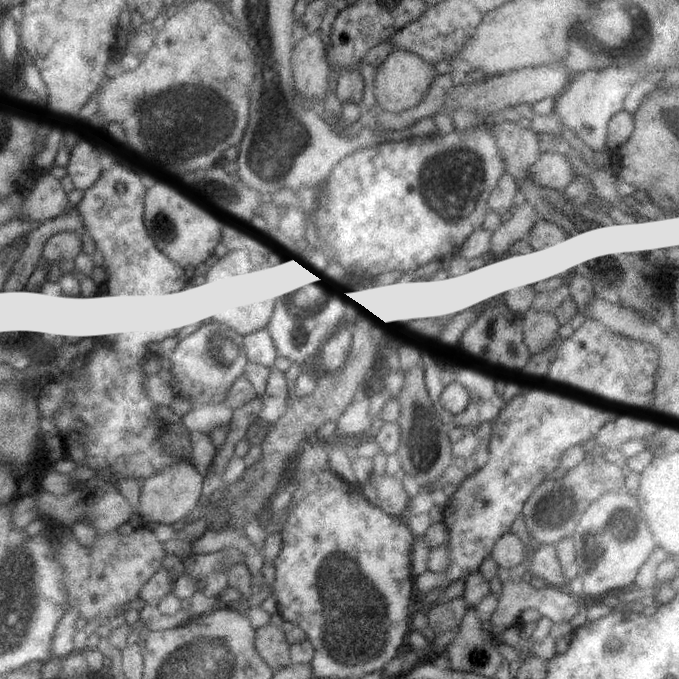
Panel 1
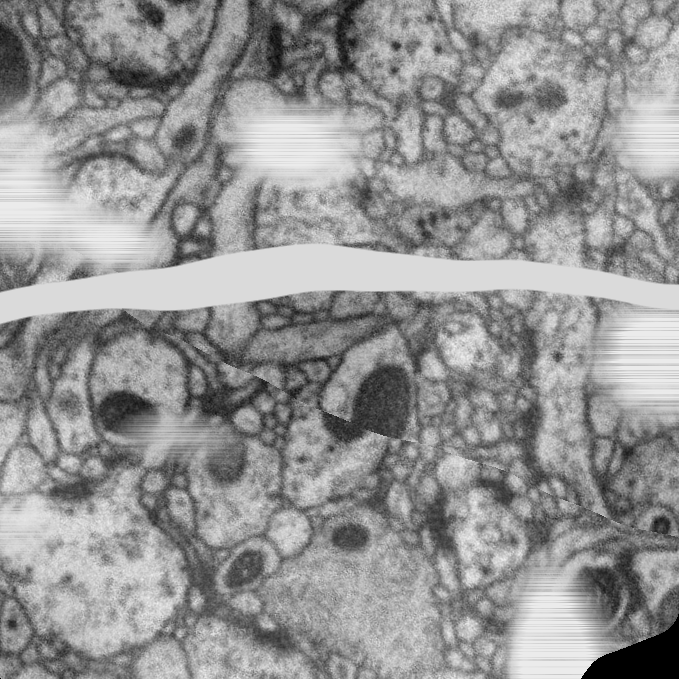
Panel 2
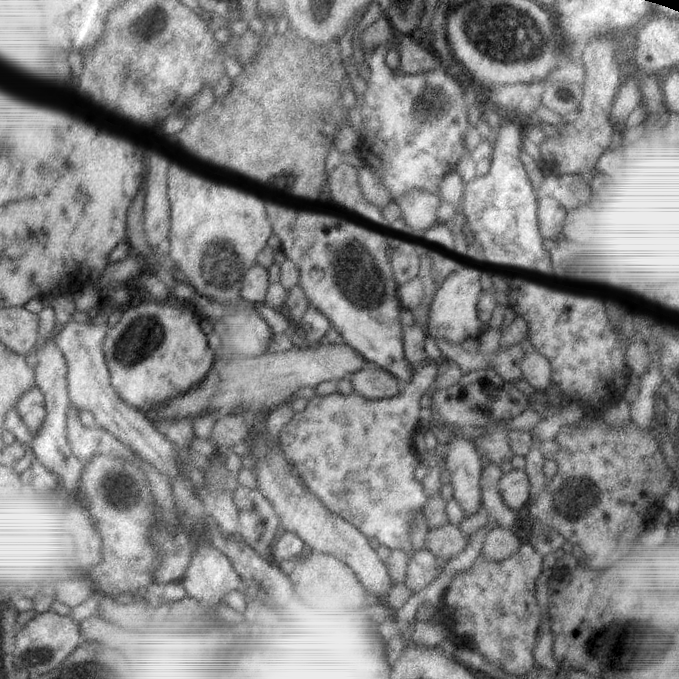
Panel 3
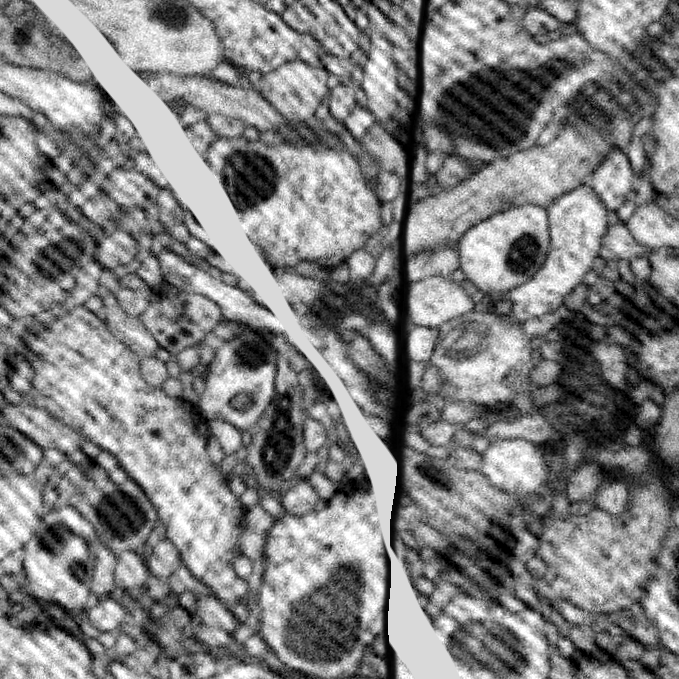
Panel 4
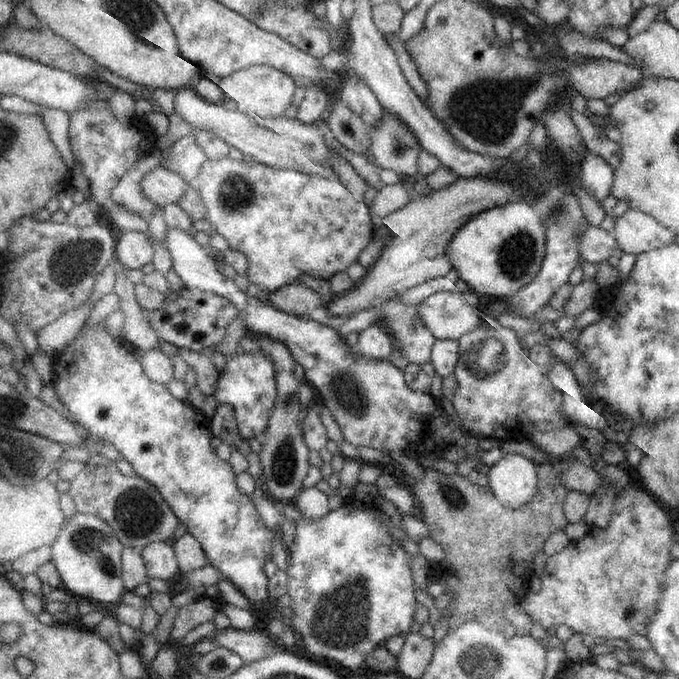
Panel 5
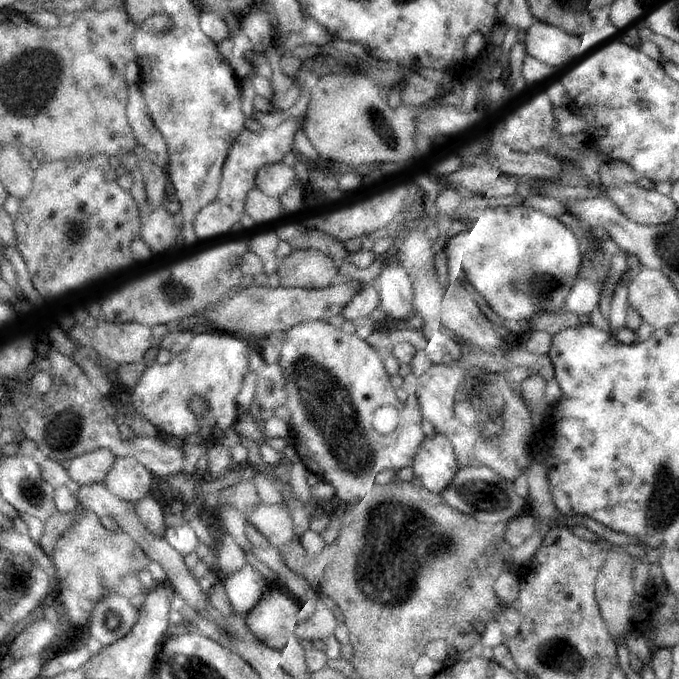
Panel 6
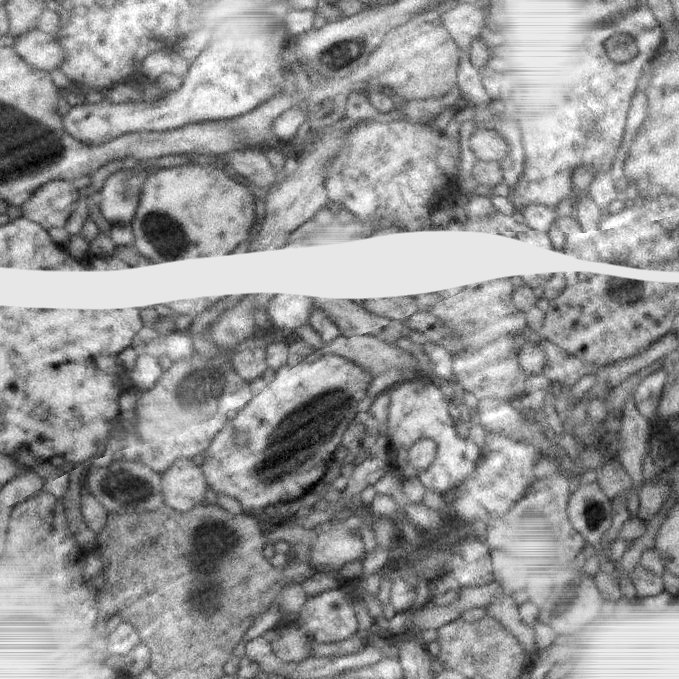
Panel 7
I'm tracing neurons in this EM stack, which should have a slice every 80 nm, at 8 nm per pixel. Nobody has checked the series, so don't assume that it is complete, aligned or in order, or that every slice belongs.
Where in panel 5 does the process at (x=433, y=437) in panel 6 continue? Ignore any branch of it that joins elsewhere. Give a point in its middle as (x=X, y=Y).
(x=514, y=478)

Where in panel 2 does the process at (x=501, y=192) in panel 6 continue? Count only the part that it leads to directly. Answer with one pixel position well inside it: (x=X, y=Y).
(x=192, y=316)

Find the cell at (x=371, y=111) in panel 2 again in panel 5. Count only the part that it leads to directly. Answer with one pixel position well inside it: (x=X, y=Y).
(x=165, y=187)

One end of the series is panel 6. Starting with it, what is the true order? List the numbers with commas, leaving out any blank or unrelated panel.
6, 7, 2, 3, 5, 4, 1

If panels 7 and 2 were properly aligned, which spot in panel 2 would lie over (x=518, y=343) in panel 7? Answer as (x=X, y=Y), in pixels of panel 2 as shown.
(x=496, y=198)

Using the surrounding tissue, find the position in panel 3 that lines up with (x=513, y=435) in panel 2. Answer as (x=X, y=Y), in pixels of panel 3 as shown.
(x=457, y=226)

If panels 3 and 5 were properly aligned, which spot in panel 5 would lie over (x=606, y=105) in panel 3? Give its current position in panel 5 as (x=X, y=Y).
(x=176, y=670)

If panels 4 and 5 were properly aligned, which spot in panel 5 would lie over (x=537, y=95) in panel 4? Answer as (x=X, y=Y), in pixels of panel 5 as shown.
(x=519, y=102)

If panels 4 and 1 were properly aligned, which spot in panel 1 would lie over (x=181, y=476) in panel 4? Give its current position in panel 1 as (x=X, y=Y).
(x=505, y=475)

